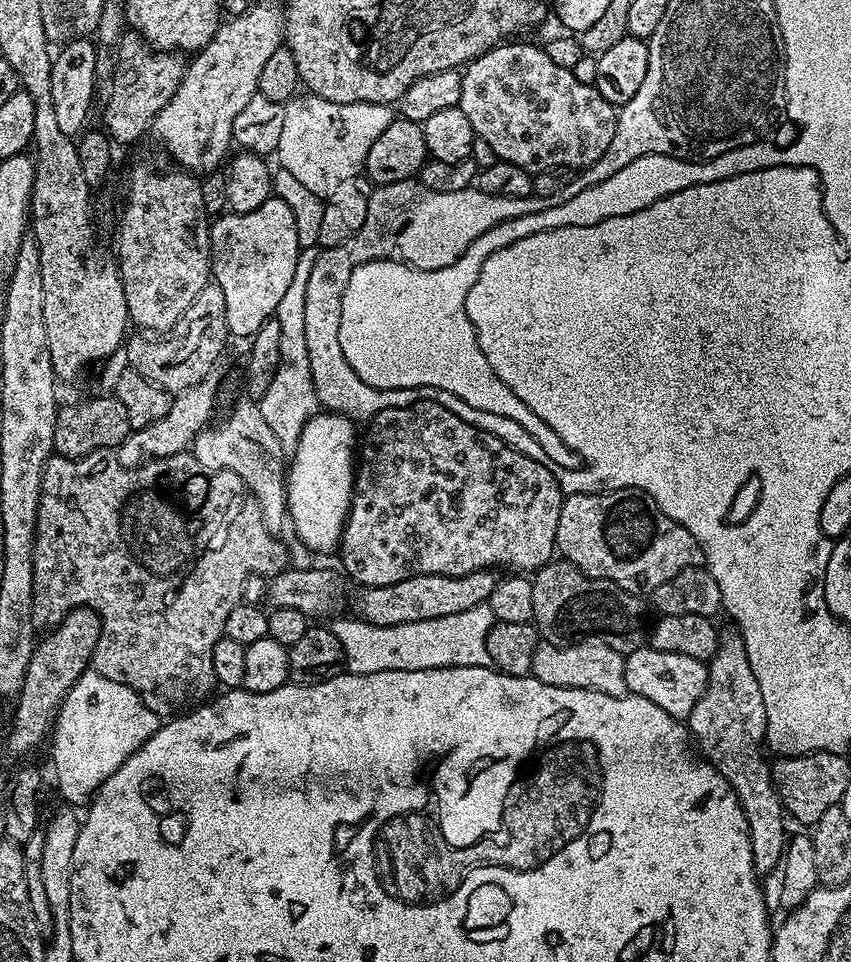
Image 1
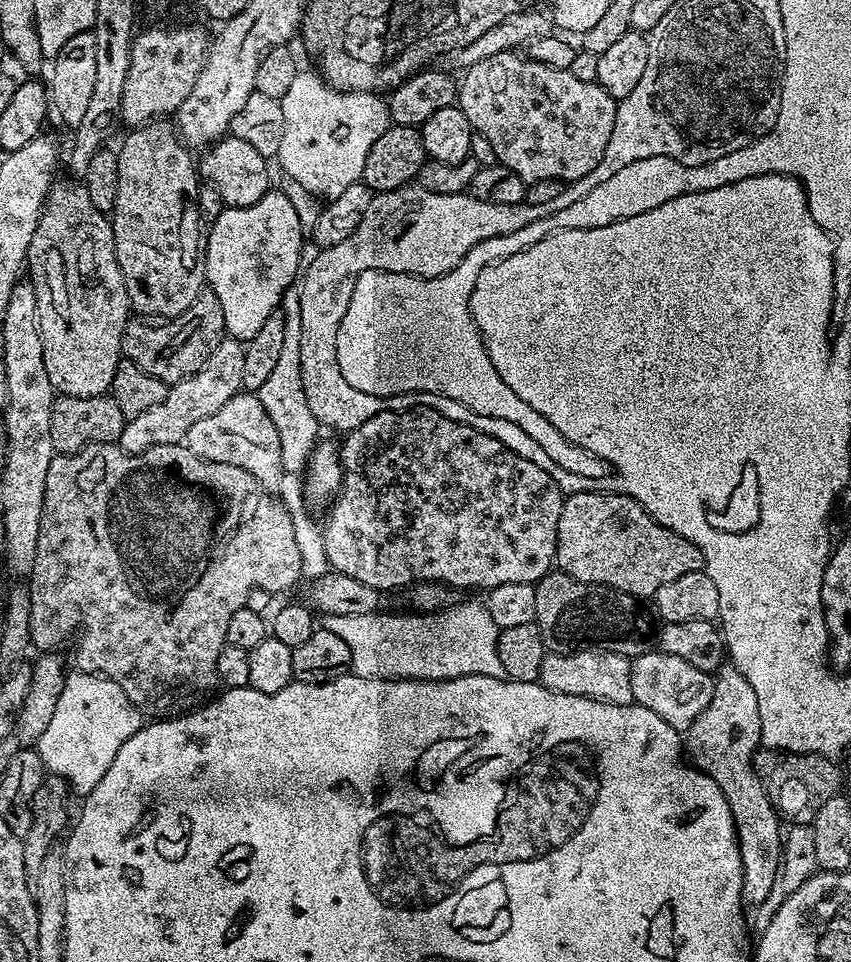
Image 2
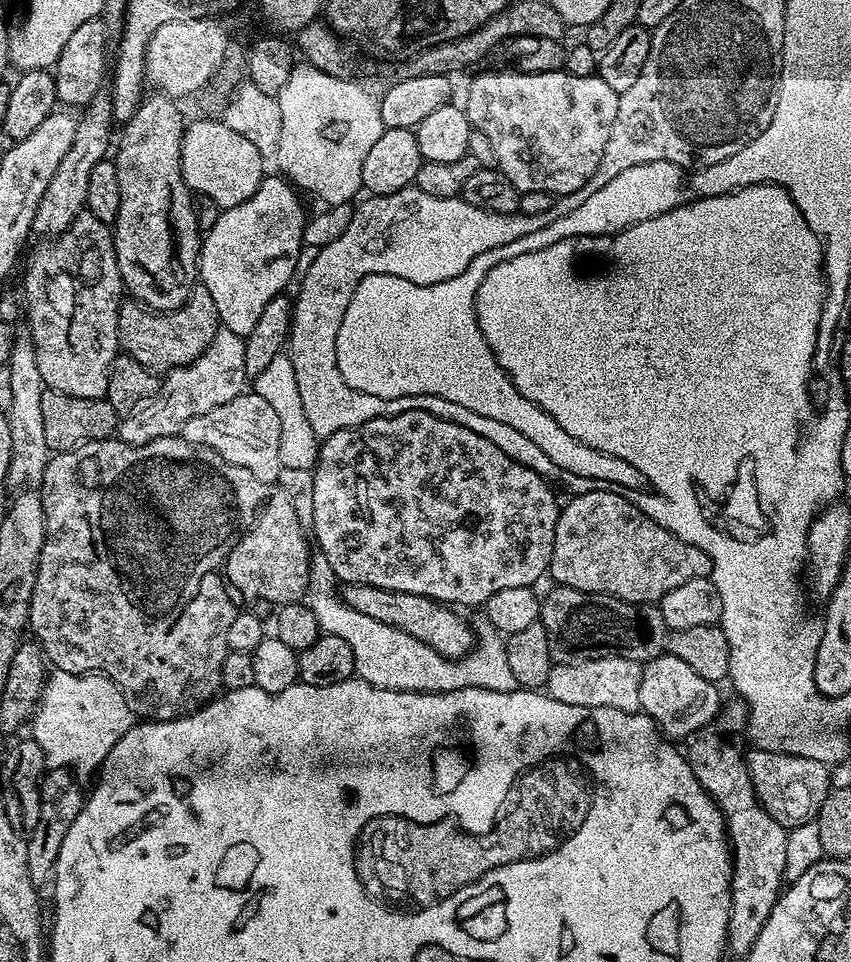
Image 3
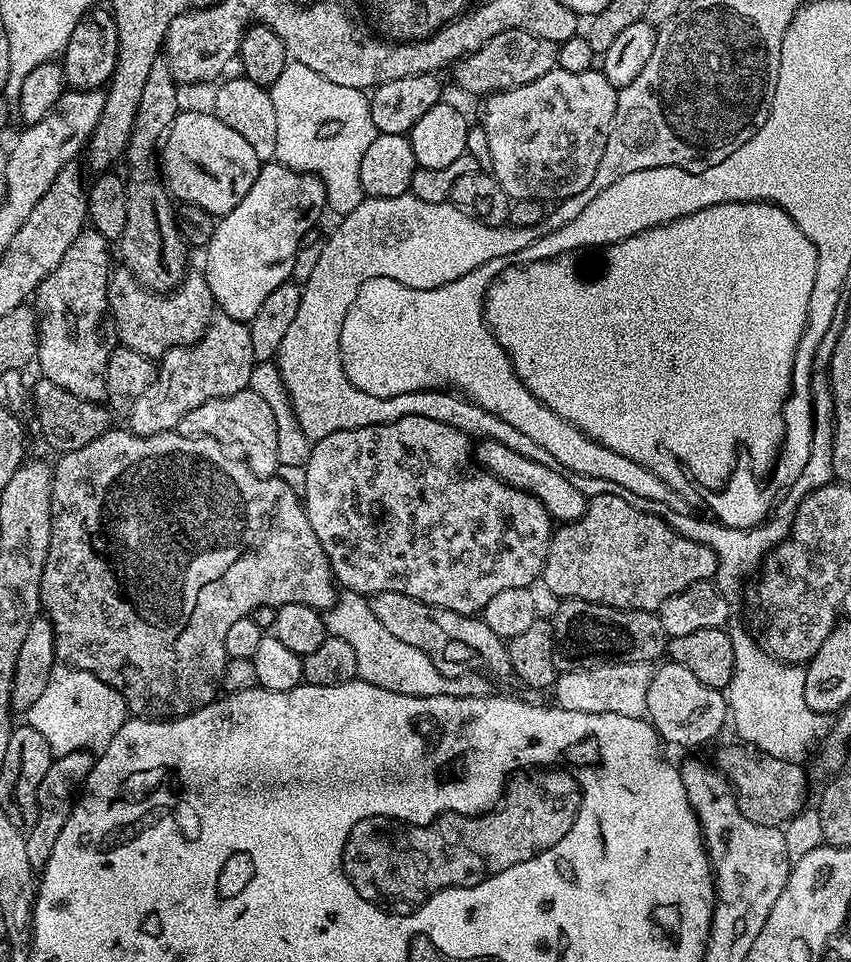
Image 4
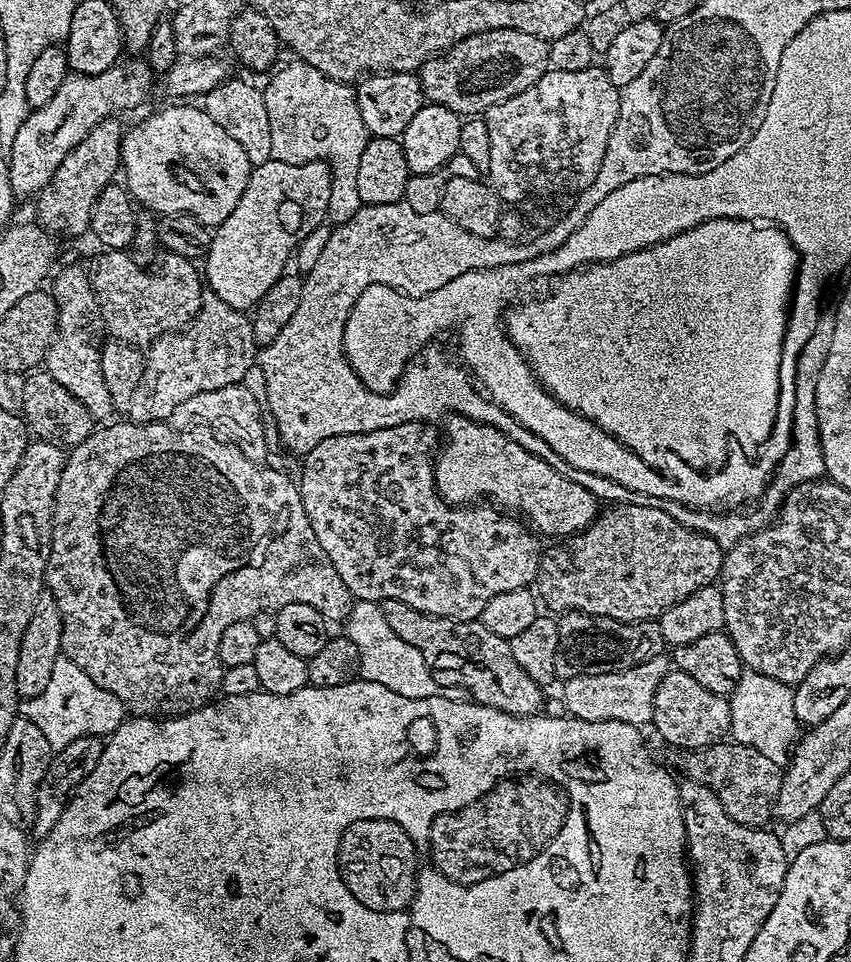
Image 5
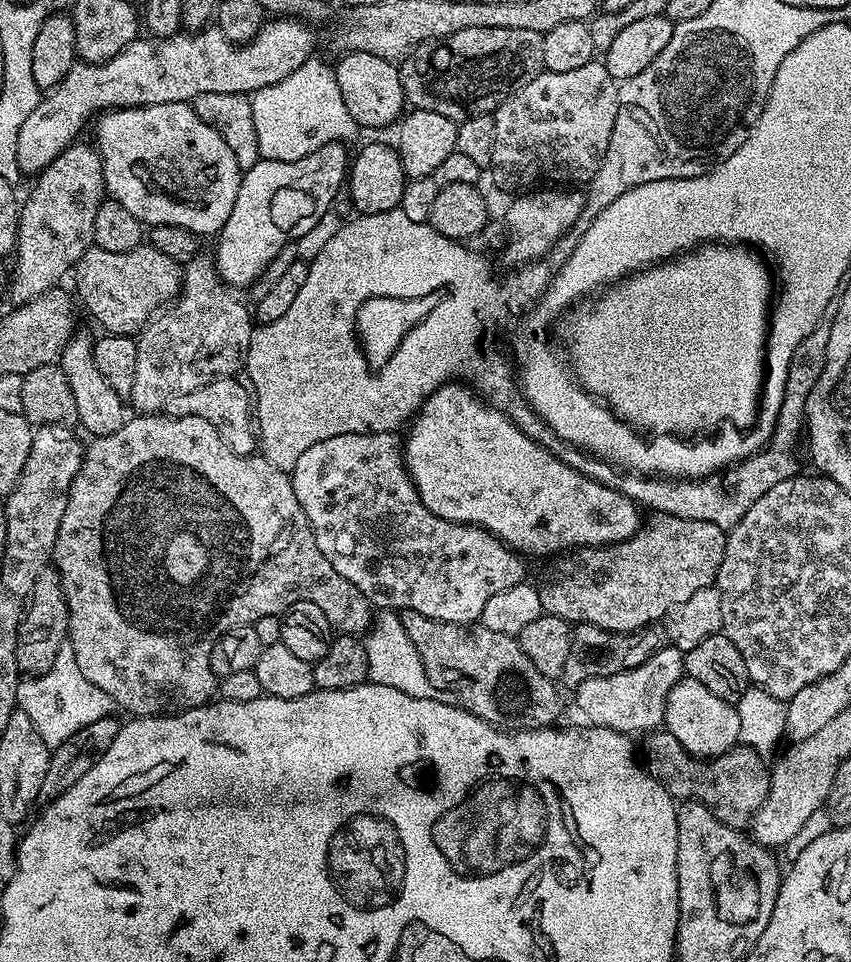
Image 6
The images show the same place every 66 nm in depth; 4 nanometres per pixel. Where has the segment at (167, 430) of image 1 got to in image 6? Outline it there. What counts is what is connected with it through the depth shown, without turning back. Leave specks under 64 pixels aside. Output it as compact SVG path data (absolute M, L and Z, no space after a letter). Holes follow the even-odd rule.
M197 254L183 265L179 299L167 310L153 316L138 333L136 340L138 362L134 362L134 390L130 397L130 404L136 407L137 413L159 413L170 398L186 394L190 390L198 390L202 385L209 384L212 380L219 380L222 376L235 377L236 371L239 368L241 371L245 367L250 334L254 327L253 313L249 305L247 308L236 297L239 295L234 294L233 289L221 280L215 259L211 255L204 255Z

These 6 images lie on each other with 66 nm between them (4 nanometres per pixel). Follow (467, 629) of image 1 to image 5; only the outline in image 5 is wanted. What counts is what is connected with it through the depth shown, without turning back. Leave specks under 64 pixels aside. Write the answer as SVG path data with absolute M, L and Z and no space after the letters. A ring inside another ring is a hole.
M356 600L347 620L343 621L342 632L350 642L354 642L354 646L358 646L360 676L363 679L378 682L378 686L386 686L386 690L394 690L394 694L402 694L402 698L441 695L440 683L426 666L422 654L418 654L410 642L402 642L402 638L394 634L394 629L386 622L383 607L377 601Z

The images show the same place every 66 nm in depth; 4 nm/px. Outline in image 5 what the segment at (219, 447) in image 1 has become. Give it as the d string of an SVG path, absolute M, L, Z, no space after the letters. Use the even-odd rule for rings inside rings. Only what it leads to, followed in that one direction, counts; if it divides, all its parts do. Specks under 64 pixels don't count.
M241 382L222 386L218 390L194 394L194 398L186 398L186 402L174 406L170 423L173 428L188 430L193 427L194 422L203 422L229 444L242 450L246 458L260 462L268 452L268 436L264 433L264 420L260 417L260 408L262 412L261 401L254 394L250 394L250 390L246 390L246 386Z

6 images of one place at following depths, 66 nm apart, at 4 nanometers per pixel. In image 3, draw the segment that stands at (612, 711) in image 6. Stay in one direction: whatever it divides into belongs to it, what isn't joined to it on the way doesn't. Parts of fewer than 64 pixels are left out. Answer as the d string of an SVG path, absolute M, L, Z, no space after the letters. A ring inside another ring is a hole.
M593 656L591 658L572 658L569 664L553 663L546 691L558 702L567 702L570 706L590 706L591 708L613 708L623 712L641 711L639 687L642 686L643 667L637 661L621 656Z

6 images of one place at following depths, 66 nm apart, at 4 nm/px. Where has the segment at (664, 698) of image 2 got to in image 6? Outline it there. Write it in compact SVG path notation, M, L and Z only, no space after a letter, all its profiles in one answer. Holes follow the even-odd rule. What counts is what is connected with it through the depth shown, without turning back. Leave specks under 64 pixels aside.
M687 678L680 680L670 690L666 698L663 731L674 734L674 738L691 756L711 758L721 756L737 747L740 739L738 726L738 710L735 704L727 704L718 694L710 694L702 682L694 682Z

